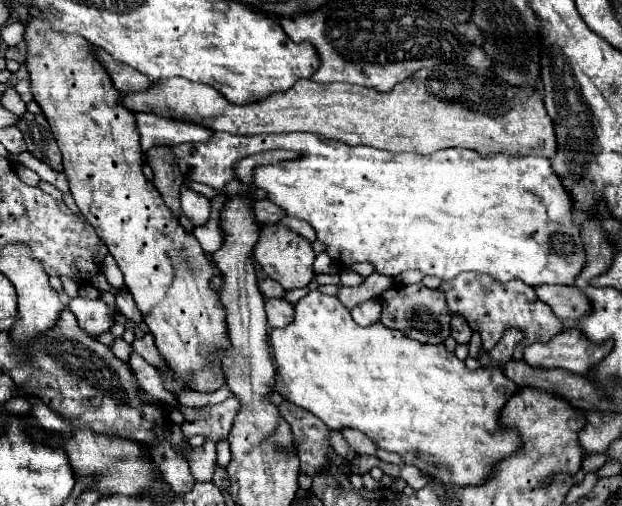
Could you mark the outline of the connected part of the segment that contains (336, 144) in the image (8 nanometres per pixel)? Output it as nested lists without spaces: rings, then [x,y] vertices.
[[[214,132],[213,137],[207,143],[183,143],[183,145],[175,145],[173,153],[177,157],[179,169],[185,175],[187,181],[199,181],[205,183],[209,187],[225,187],[231,179],[235,179],[233,173],[233,163],[237,159],[255,155],[259,151],[269,151],[269,149],[293,149],[299,151],[303,157],[295,159],[295,161],[281,161],[277,165],[269,165],[269,167],[259,167],[255,169],[255,187],[261,187],[269,193],[269,201],[275,201],[275,205],[279,205],[287,215],[305,219],[315,231],[317,231],[317,239],[321,243],[327,245],[327,253],[329,257],[339,265],[345,263],[361,263],[361,261],[369,261],[375,265],[377,273],[387,275],[387,277],[397,277],[399,273],[407,271],[407,269],[419,269],[425,275],[435,275],[441,277],[443,281],[449,281],[453,277],[457,277],[463,271],[475,271],[475,273],[485,273],[491,275],[495,281],[511,281],[511,279],[519,279],[531,287],[543,285],[543,283],[557,283],[557,285],[575,285],[575,277],[581,273],[581,269],[585,267],[585,247],[581,241],[581,229],[579,225],[575,225],[575,217],[573,217],[573,201],[571,195],[567,193],[567,189],[563,189],[563,183],[559,181],[559,177],[555,177],[555,171],[551,169],[551,163],[543,157],[505,157],[505,155],[493,155],[493,157],[479,157],[477,153],[469,151],[469,149],[441,149],[435,151],[433,155],[417,155],[417,153],[389,153],[389,151],[381,151],[375,147],[351,147],[345,145],[341,141],[335,139],[325,139],[321,135],[313,135],[313,133],[287,133],[287,135],[251,135],[251,137],[243,137],[243,135],[229,135],[229,133]]]

